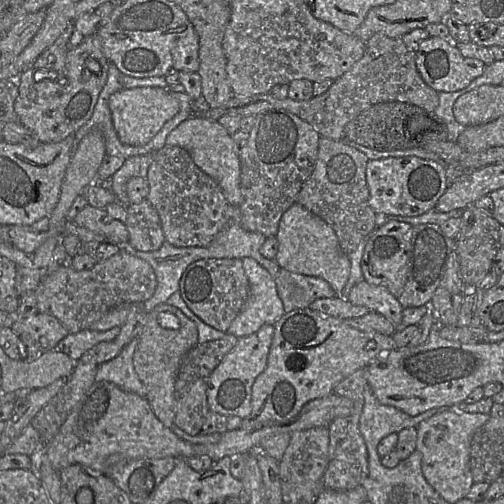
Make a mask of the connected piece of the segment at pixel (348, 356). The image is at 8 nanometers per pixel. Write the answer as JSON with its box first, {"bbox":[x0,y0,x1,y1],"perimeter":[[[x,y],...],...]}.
{"bbox":[239,307,396,429],"perimeter":[[[309,307],[285,312],[274,324],[267,366],[252,385],[252,411],[249,416],[242,418],[239,429],[291,420],[307,402],[333,393],[334,387],[345,377],[367,367],[378,356],[396,348],[392,335],[358,330],[350,326],[345,319],[329,316]]]}

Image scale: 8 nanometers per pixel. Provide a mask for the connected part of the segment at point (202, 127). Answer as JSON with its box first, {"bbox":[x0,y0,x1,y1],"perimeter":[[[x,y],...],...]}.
{"bbox":[166,116,243,206],"perimeter":[[[191,116],[172,130],[166,145],[179,146],[191,155],[194,163],[204,173],[210,176],[221,188],[226,200],[233,206],[239,206],[243,201],[240,188],[240,160],[238,146],[227,130],[217,121]]]}

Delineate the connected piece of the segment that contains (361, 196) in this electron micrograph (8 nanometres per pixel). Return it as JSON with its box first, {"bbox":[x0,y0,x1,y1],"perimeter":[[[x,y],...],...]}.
{"bbox":[296,137,380,253],"perimeter":[[[320,137],[318,157],[309,179],[302,186],[296,203],[329,224],[345,253],[354,251],[358,244],[379,225],[380,217],[369,206],[369,189],[366,182],[368,158],[343,140]]]}

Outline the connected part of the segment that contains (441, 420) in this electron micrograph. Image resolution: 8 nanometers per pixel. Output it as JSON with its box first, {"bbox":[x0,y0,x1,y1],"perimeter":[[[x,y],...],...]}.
{"bbox":[416,406,489,503],"perimeter":[[[450,406],[417,425],[416,449],[422,454],[422,473],[426,481],[448,503],[464,499],[474,481],[470,469],[470,448],[475,431],[489,414],[465,412]]]}

